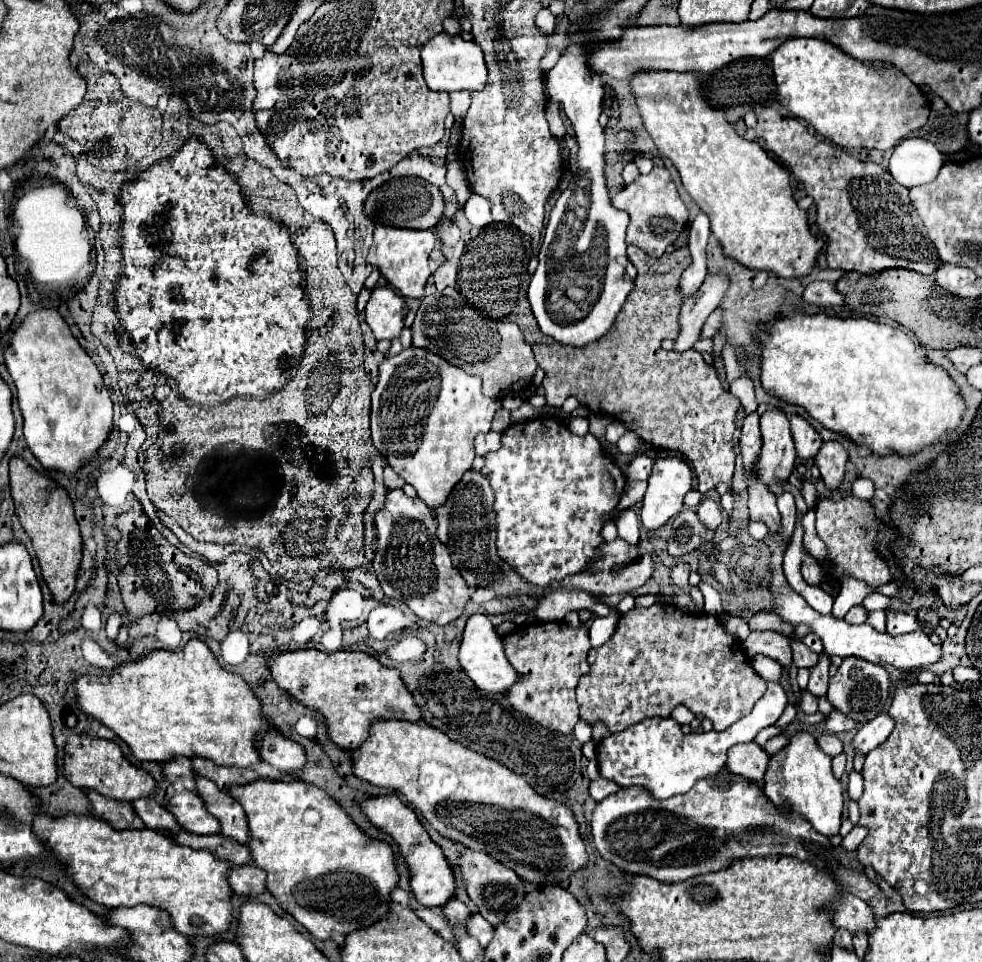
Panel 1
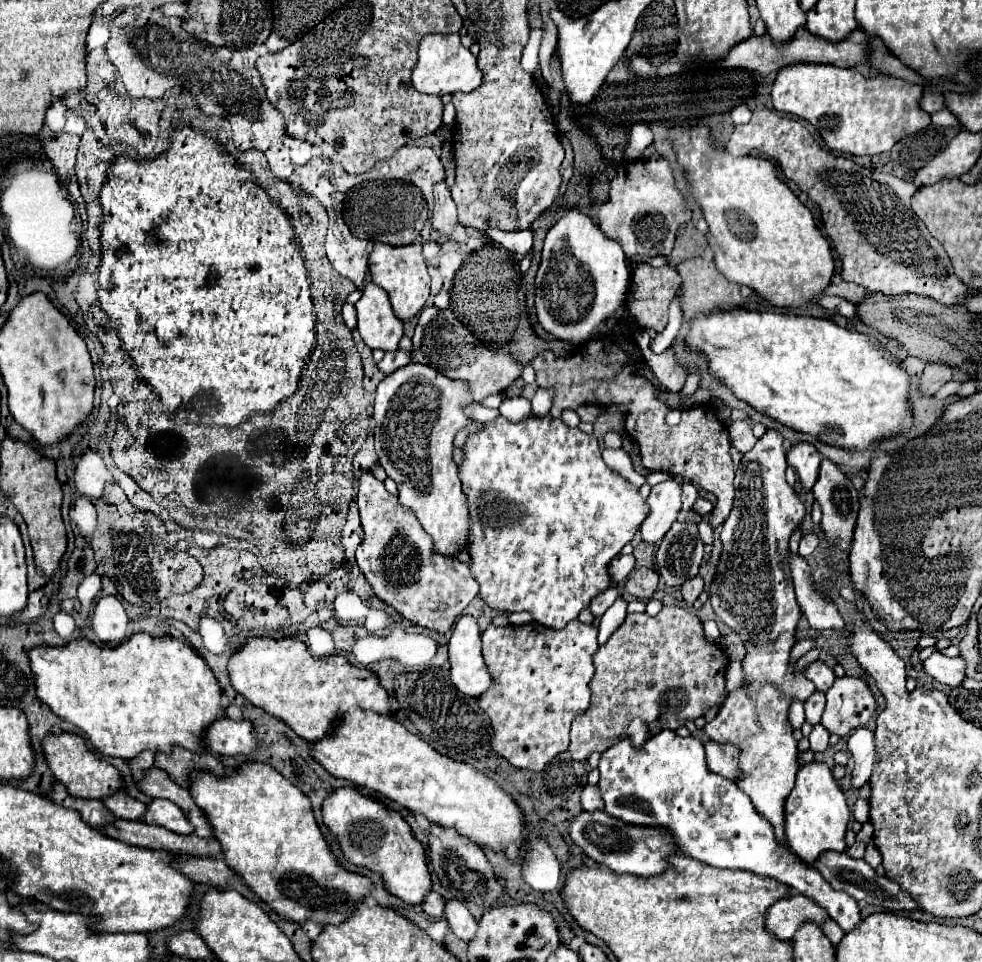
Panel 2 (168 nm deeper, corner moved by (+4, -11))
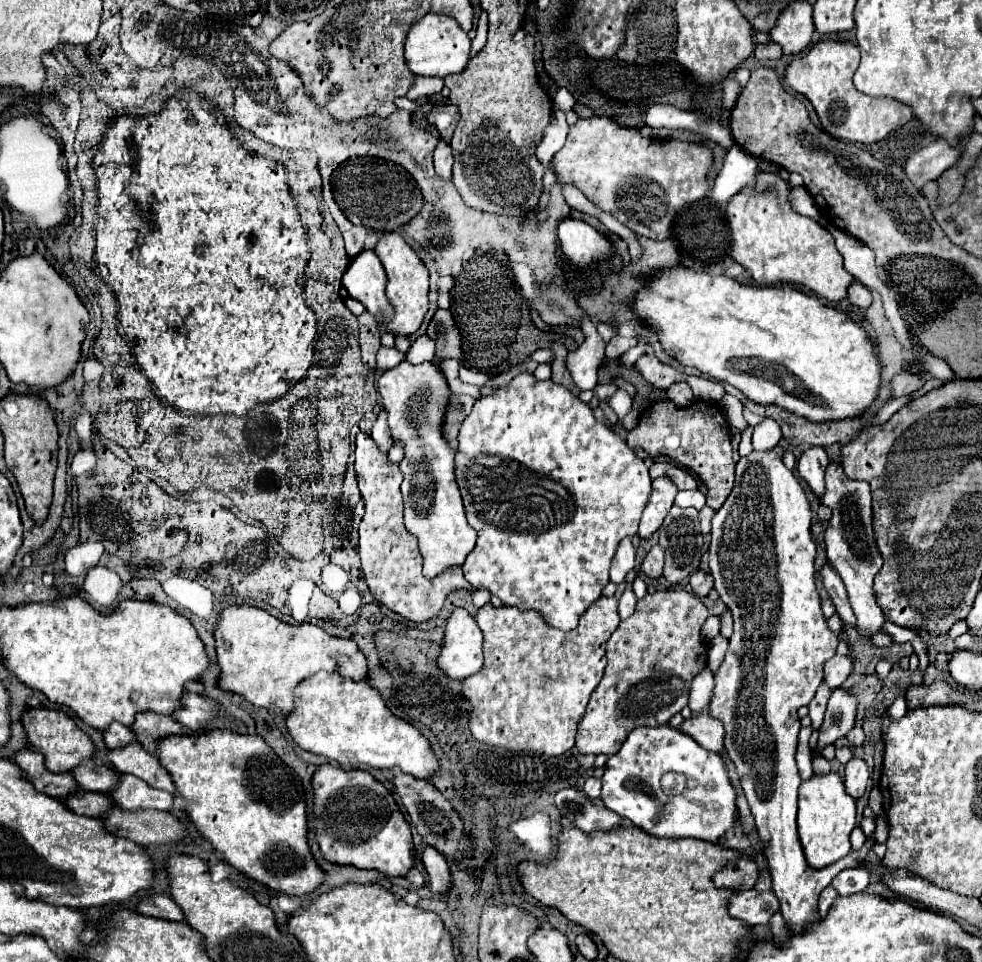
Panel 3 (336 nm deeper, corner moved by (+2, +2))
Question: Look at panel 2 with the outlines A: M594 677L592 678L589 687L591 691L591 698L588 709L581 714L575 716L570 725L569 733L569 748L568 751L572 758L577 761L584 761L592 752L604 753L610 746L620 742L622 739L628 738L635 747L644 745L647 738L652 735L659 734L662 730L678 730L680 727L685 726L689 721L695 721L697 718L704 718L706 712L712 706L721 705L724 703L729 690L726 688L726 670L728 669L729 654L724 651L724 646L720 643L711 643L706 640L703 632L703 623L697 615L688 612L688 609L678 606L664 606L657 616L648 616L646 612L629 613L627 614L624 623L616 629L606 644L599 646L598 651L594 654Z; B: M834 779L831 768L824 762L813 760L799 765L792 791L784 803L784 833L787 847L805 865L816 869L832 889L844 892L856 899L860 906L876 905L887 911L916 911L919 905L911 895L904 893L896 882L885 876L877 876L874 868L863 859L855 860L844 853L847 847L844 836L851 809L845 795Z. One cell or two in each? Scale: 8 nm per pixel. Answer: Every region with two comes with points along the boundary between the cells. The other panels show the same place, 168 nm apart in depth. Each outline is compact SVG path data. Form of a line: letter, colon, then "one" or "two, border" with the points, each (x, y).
A: one
B: two, border (843, 853), (827, 850), (811, 865)

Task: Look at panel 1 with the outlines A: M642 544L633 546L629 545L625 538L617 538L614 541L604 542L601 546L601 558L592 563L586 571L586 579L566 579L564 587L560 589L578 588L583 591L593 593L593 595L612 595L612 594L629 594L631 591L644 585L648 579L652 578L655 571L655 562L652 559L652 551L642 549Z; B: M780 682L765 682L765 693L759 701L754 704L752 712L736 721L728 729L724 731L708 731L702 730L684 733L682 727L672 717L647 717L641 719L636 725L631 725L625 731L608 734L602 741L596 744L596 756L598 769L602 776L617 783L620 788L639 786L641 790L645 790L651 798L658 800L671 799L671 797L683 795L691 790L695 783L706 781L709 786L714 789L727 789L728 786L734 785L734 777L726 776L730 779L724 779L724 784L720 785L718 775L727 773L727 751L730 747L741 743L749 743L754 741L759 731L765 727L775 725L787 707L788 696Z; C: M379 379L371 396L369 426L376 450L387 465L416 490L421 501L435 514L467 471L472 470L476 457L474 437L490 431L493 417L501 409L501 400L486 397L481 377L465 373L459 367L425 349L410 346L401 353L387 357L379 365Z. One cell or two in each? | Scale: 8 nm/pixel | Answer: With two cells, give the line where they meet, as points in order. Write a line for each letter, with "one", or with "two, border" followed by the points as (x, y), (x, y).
A: one
B: one
C: one

